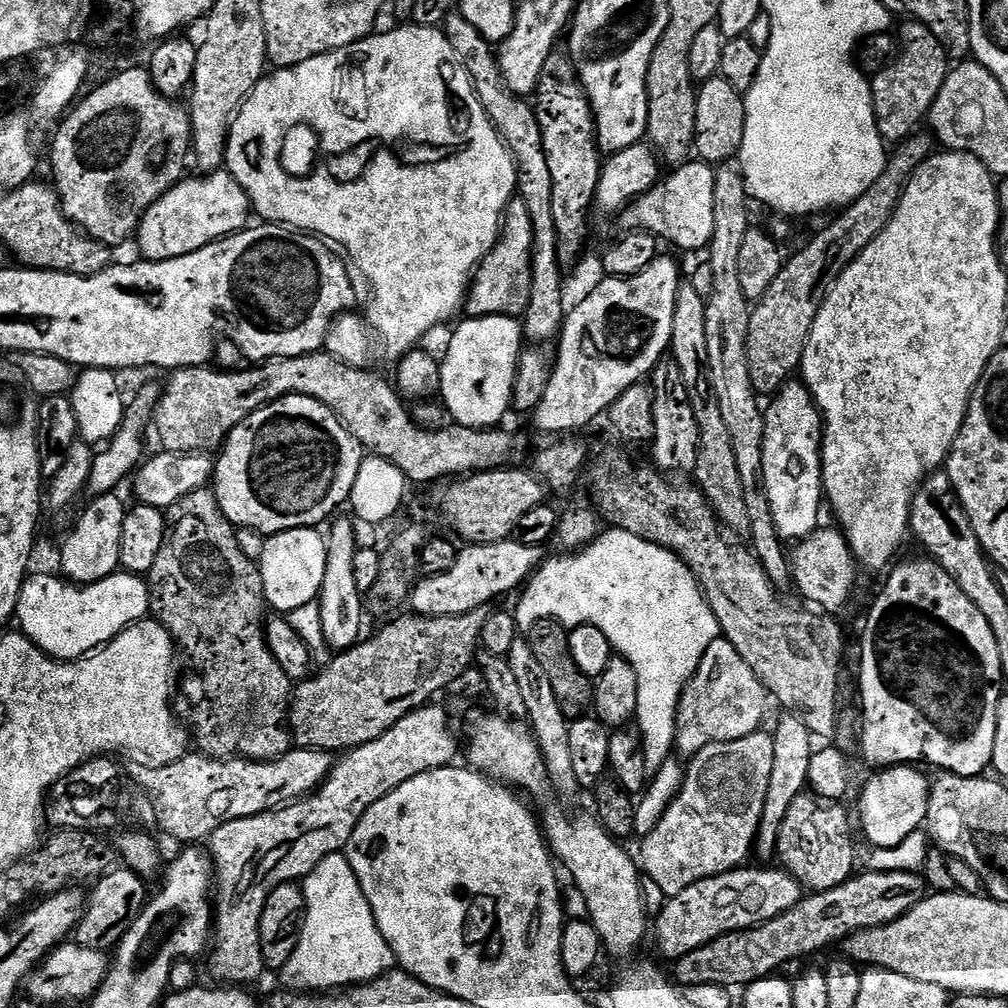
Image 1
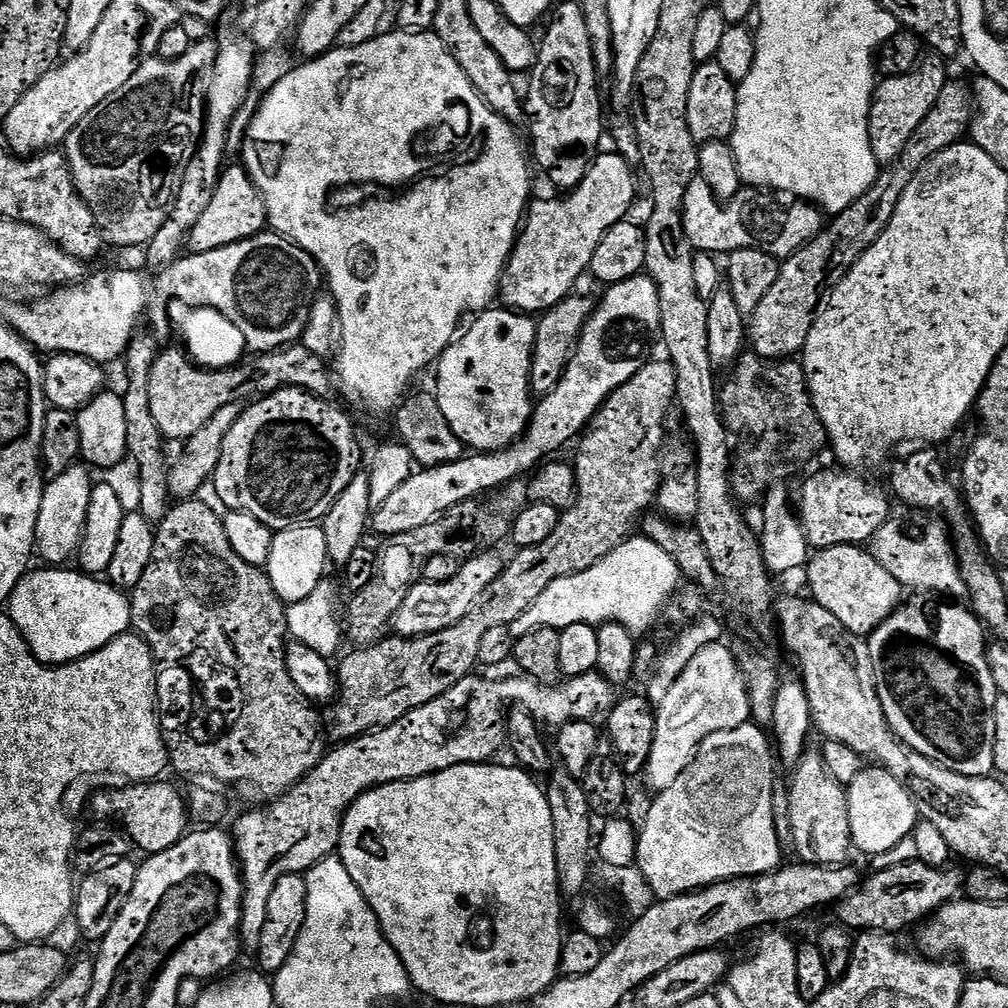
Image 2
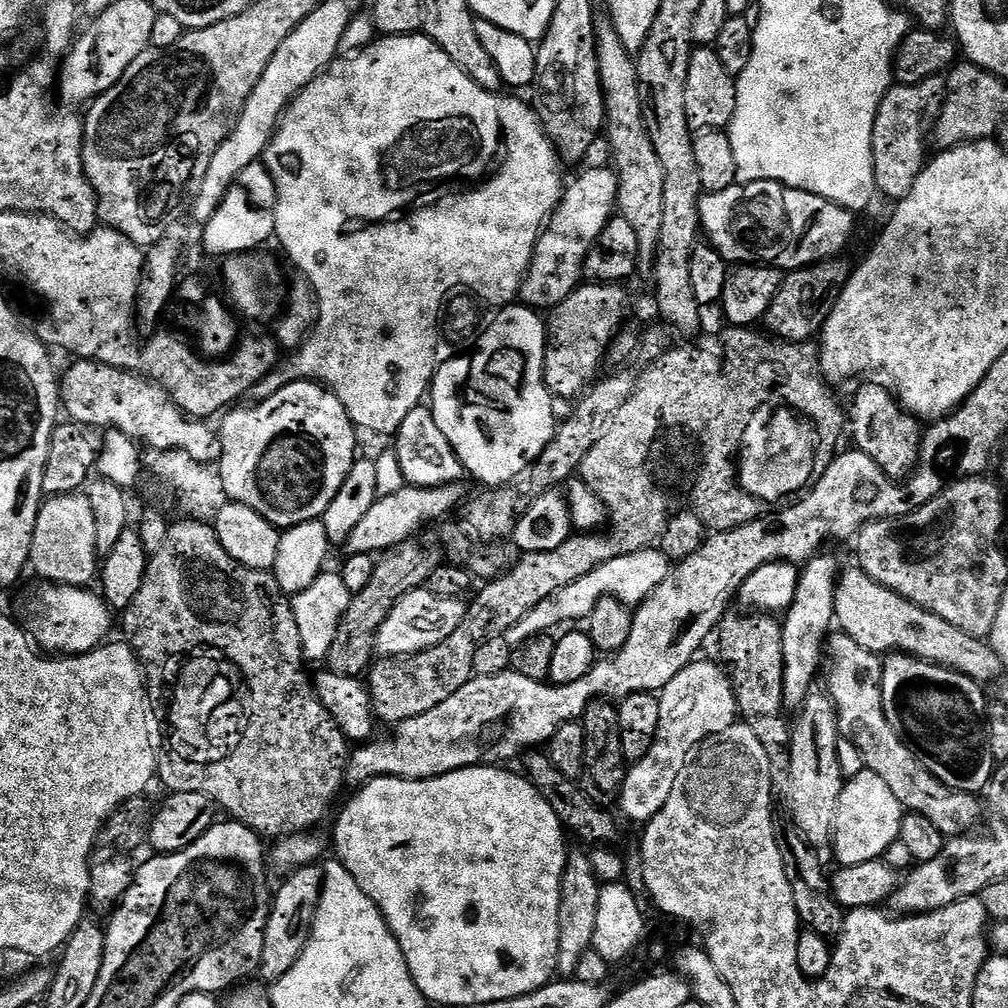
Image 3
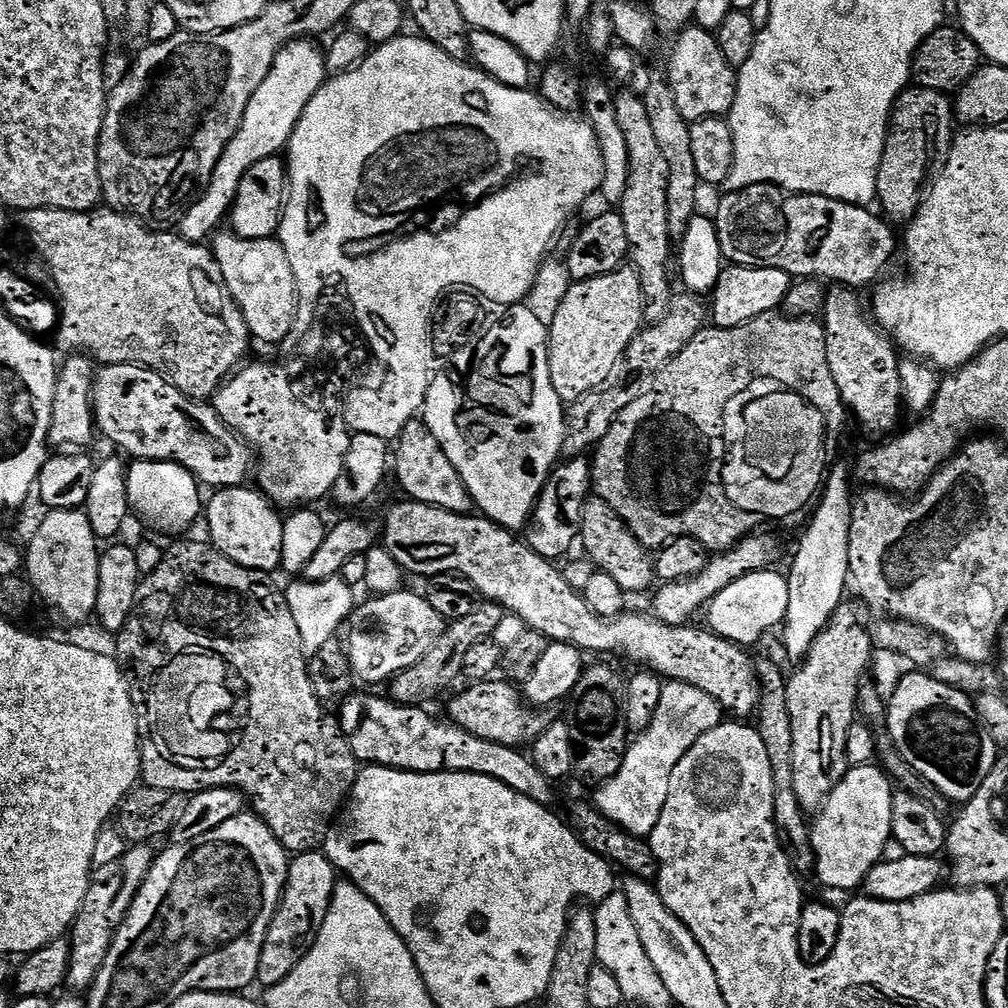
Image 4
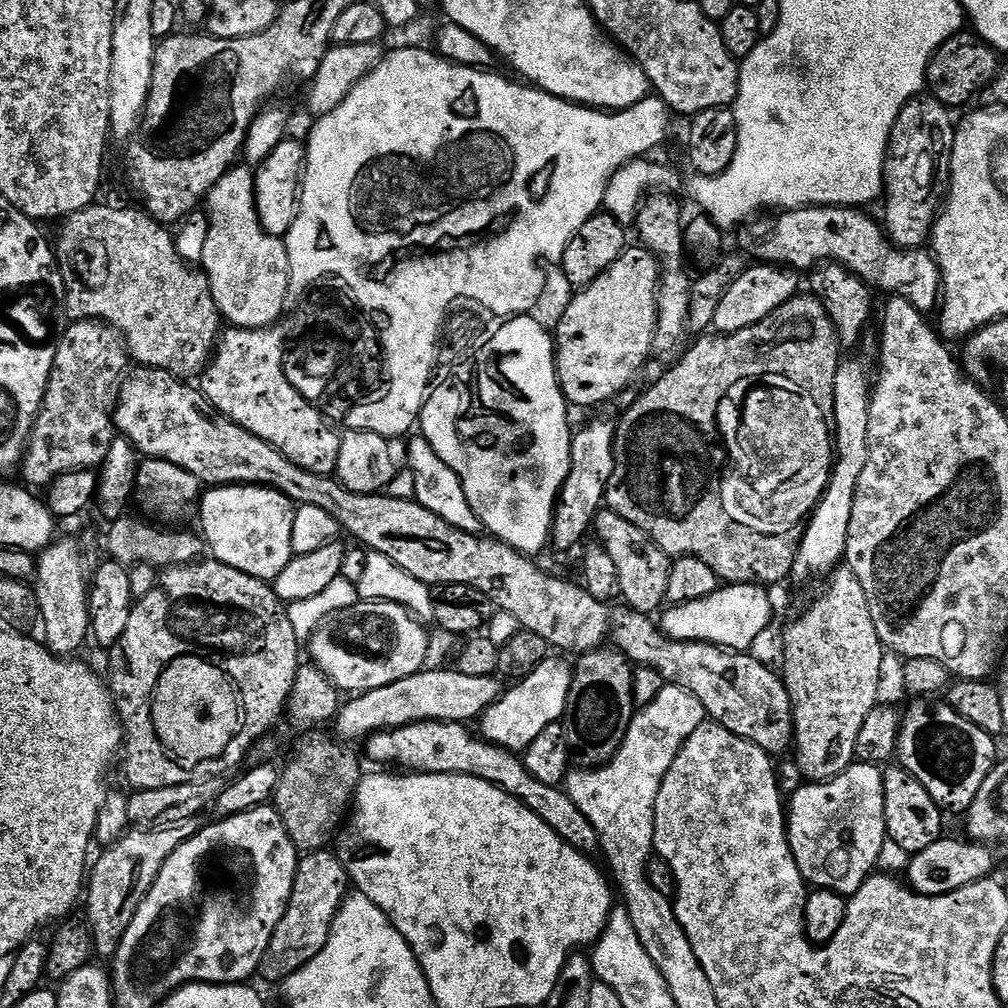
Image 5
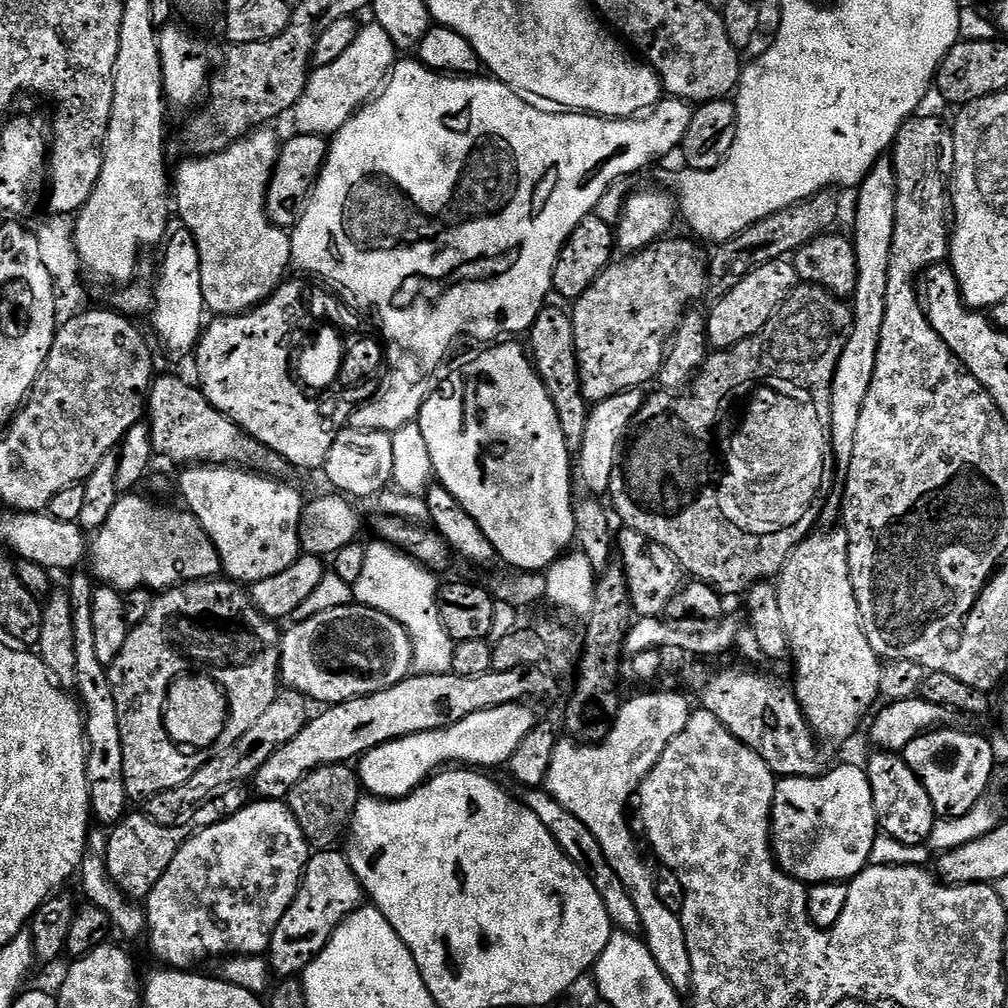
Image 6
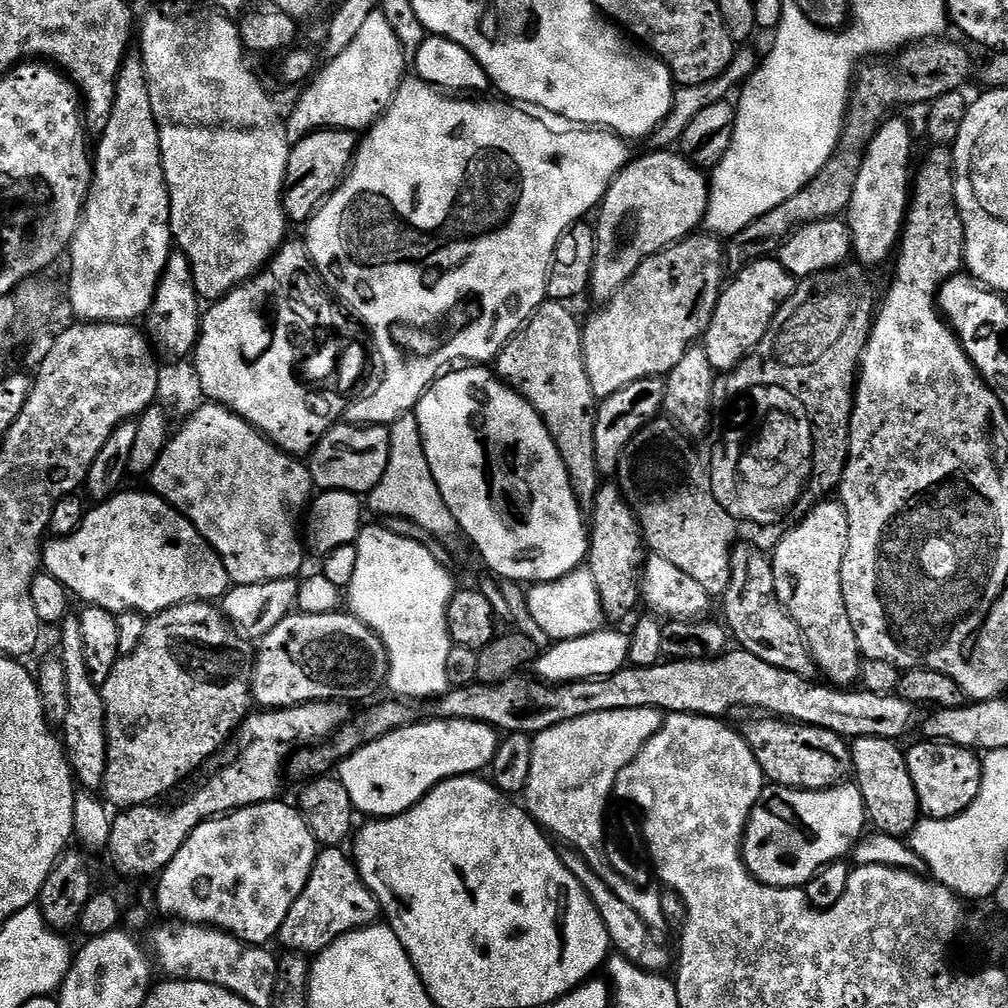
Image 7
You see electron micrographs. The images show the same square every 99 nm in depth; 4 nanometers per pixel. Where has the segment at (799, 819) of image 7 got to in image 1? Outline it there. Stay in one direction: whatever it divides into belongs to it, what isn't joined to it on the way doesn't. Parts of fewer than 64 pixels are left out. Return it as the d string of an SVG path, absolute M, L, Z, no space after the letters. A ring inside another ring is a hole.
M893 766L890 768L886 768L880 771L877 771L876 776L872 776L868 781L864 784L864 793L860 796L860 820L858 816L858 824L864 827L864 836L869 840L869 845L872 848L893 848L894 846L898 846L898 842L906 842L906 838L910 838L910 834L914 834L915 832L921 831L922 825L928 819L928 794L930 791L930 780L929 777L924 777L919 767L916 766Z

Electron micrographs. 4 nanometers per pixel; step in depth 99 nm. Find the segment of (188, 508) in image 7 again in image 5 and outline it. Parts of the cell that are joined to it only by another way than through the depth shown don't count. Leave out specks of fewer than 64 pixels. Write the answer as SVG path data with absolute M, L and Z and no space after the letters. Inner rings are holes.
M225 484L209 487L198 501L198 512L199 508L201 528L199 531L202 533L207 551L215 559L226 566L234 566L254 578L269 582L275 582L278 574L286 570L293 557L290 537L294 534L296 513L296 508L287 496L277 492L275 488L262 488L255 484Z

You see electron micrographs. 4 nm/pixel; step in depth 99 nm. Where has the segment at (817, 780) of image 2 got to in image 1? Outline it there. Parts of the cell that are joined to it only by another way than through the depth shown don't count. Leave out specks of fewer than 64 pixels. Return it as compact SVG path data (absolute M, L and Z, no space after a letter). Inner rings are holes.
M802 794L794 798L790 810L786 810L786 818L782 818L782 826L778 830L776 856L784 871L789 872L799 882L801 889L825 892L852 879L854 875L852 867L856 864L856 844L852 841L854 820L853 817L852 820L848 817L844 806L840 802L825 802L815 794Z

